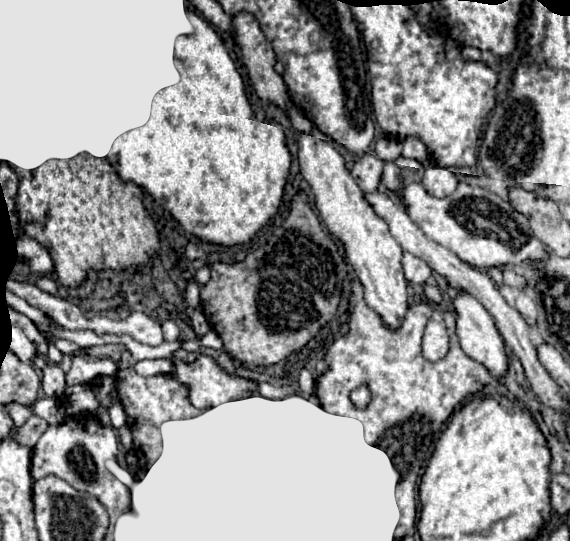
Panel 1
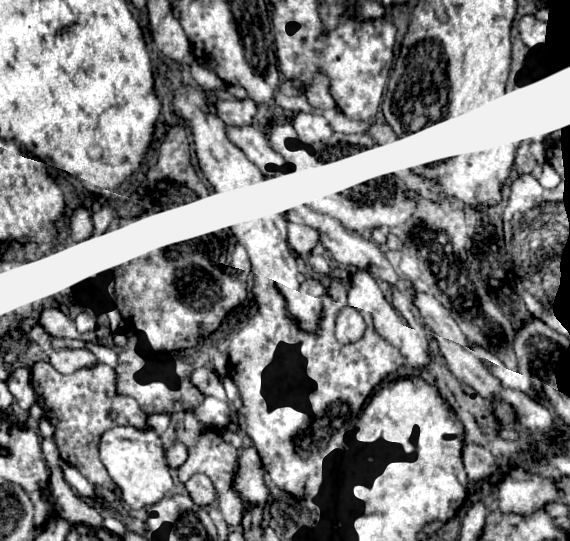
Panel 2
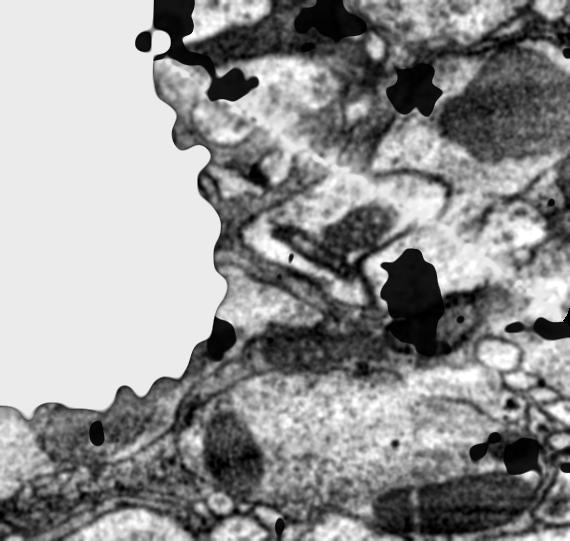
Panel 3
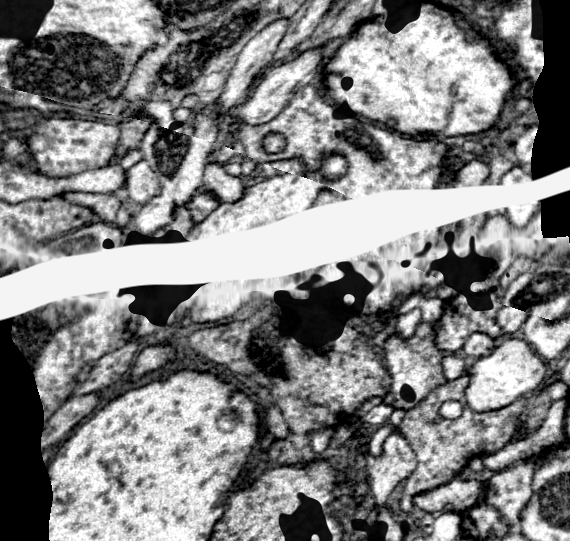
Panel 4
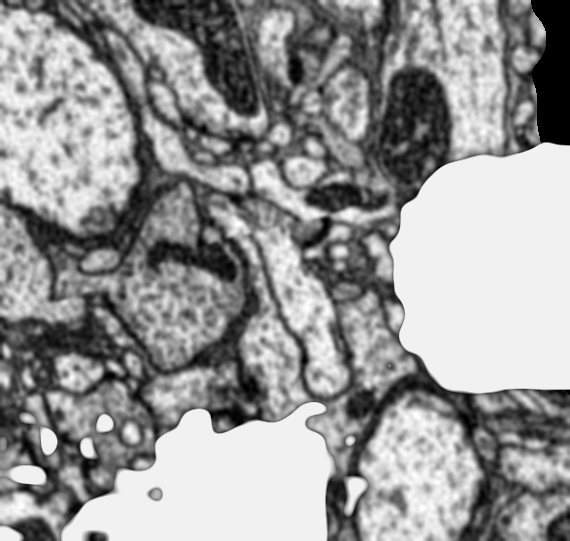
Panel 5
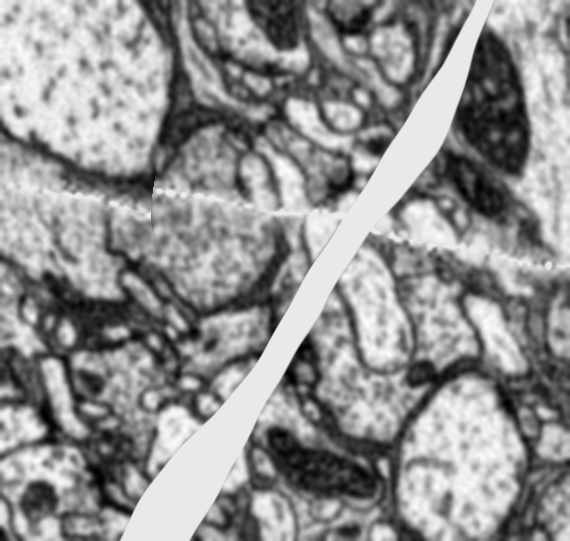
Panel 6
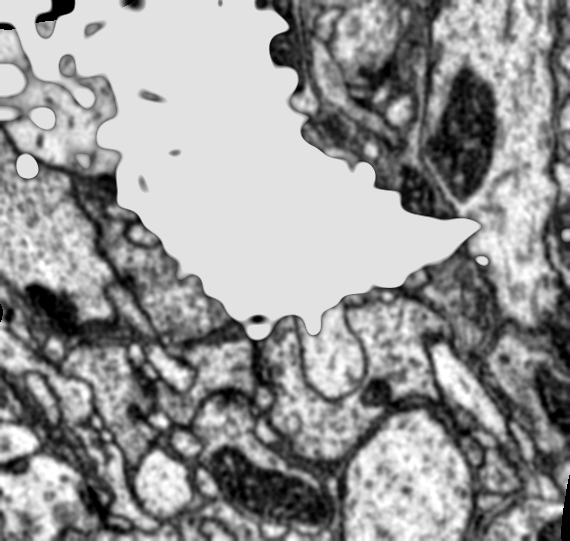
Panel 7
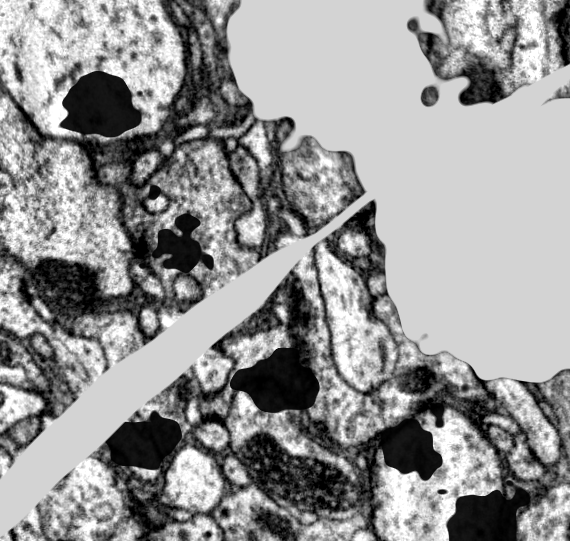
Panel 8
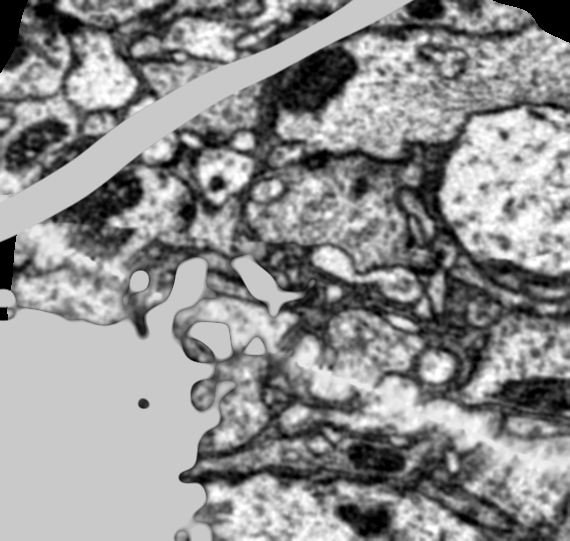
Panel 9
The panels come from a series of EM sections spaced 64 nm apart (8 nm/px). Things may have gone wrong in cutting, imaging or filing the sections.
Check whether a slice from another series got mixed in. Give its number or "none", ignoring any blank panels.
3

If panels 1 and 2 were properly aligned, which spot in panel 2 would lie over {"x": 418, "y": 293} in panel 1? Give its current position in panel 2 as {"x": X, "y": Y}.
{"x": 308, "y": 265}

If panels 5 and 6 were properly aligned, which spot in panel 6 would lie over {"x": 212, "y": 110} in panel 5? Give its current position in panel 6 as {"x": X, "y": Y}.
{"x": 255, "y": 45}

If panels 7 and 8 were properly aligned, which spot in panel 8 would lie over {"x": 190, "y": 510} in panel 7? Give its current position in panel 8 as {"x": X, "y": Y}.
{"x": 224, "y": 500}

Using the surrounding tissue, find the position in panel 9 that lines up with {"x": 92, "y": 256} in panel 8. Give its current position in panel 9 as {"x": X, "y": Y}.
{"x": 337, "y": 107}

